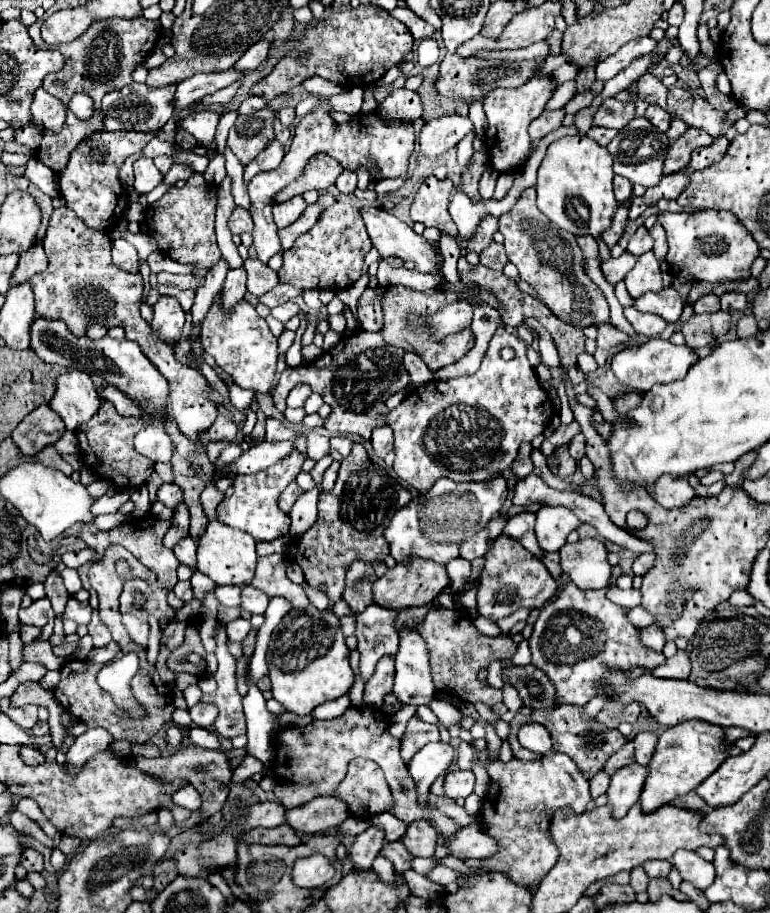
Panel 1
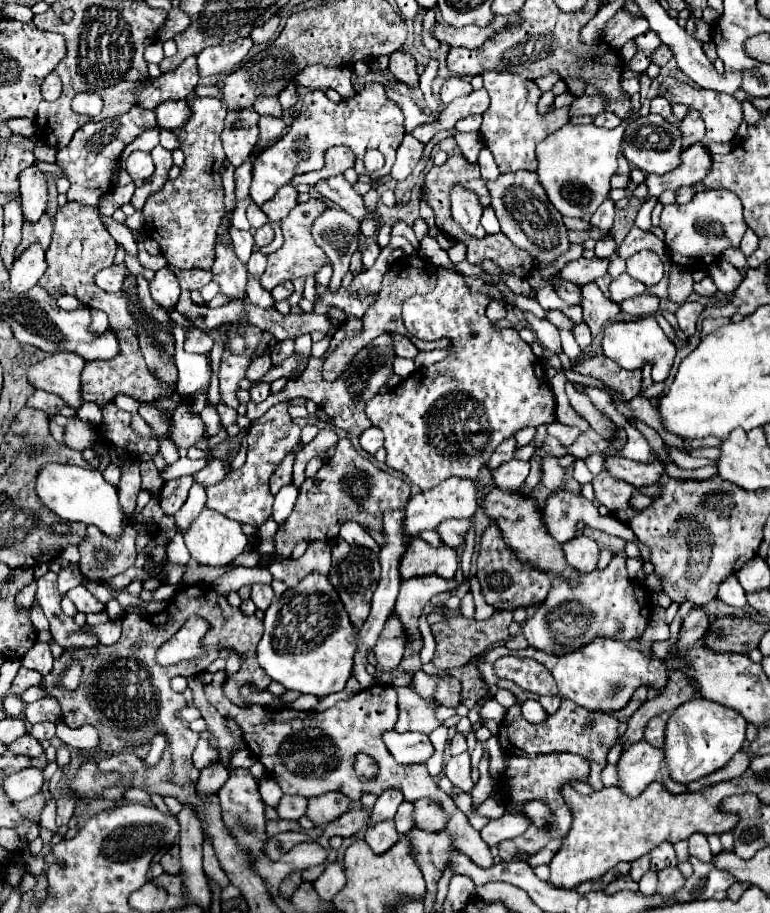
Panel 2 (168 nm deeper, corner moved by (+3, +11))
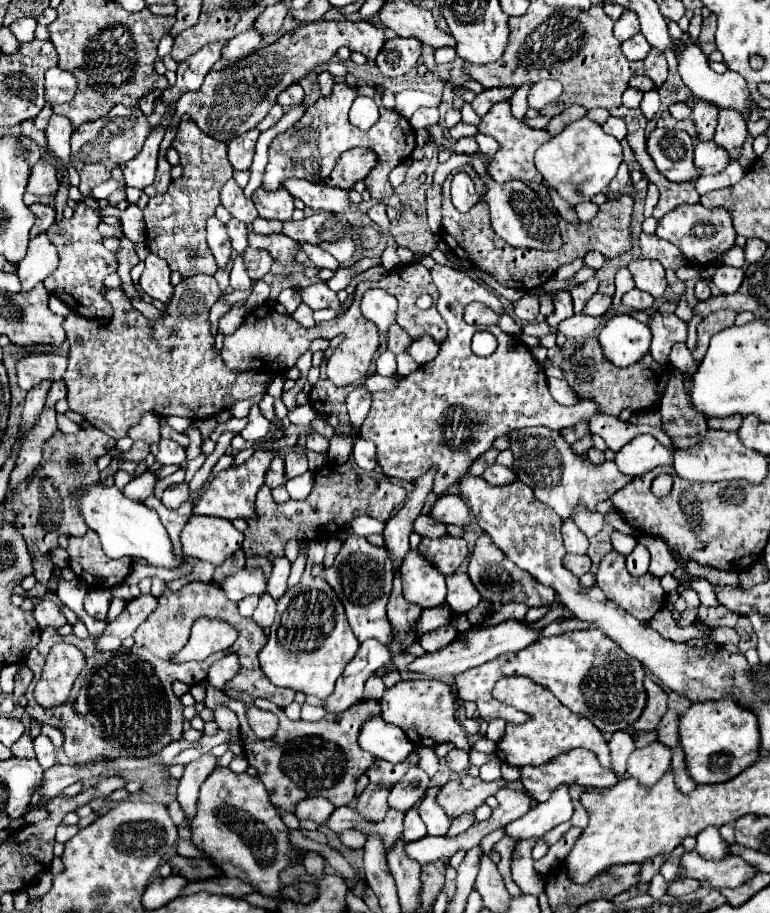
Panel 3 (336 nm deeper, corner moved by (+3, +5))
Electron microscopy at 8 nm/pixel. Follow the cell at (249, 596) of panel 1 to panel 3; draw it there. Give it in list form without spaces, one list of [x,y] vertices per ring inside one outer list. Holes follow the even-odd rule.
[[[269,593],[261,595],[259,605],[257,605],[255,613],[253,613],[255,623],[257,623],[259,627],[271,627],[273,617],[275,617],[275,607],[277,607],[277,603],[275,603],[275,599],[273,599]]]

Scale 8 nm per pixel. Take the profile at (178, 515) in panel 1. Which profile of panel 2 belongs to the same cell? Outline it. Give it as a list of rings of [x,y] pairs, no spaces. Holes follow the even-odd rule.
[[[185,475],[185,477],[179,477],[179,479],[167,481],[163,485],[159,501],[161,501],[161,507],[163,507],[165,515],[175,515],[181,509],[181,505],[187,499],[187,493],[189,493],[191,485],[193,485],[193,475]]]

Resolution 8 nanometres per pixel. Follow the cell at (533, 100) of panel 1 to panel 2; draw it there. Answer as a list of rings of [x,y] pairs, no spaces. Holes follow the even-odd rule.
[[[487,71],[482,75],[485,81],[485,89],[489,91],[491,105],[483,113],[483,125],[481,135],[485,145],[491,149],[495,163],[501,173],[509,171],[537,171],[537,159],[535,159],[535,147],[541,143],[547,135],[555,133],[561,125],[569,122],[569,107],[559,108],[546,116],[537,113],[537,101],[541,97],[539,87],[523,77],[509,72]]]

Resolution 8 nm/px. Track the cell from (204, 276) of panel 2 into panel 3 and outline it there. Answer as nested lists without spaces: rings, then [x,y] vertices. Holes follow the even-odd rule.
[[[193,275],[193,277],[185,277],[177,287],[175,287],[175,295],[169,303],[169,309],[165,311],[163,319],[159,323],[155,321],[147,321],[137,309],[133,309],[133,305],[129,303],[129,299],[125,297],[125,293],[121,287],[117,289],[111,289],[111,287],[103,287],[103,295],[105,299],[113,305],[113,319],[105,325],[105,327],[99,327],[99,321],[87,321],[87,319],[79,319],[79,317],[65,317],[65,327],[67,327],[67,337],[69,337],[69,345],[71,345],[71,351],[69,351],[69,365],[67,365],[67,371],[63,375],[63,381],[67,385],[67,401],[71,405],[71,411],[75,413],[81,413],[83,417],[87,417],[87,421],[97,427],[99,431],[107,433],[109,437],[113,439],[121,439],[127,435],[127,429],[131,425],[135,425],[135,421],[139,421],[139,415],[143,411],[155,411],[157,415],[161,417],[169,417],[169,415],[179,415],[179,417],[189,417],[191,421],[199,421],[199,419],[207,419],[207,417],[213,417],[217,415],[219,411],[223,411],[225,407],[229,407],[231,399],[233,401],[241,401],[241,399],[251,399],[255,395],[261,395],[267,391],[267,385],[269,385],[269,379],[271,375],[265,373],[265,371],[227,371],[227,367],[223,367],[223,361],[221,357],[217,357],[213,353],[213,339],[211,339],[211,325],[209,325],[209,309],[217,303],[217,299],[221,297],[221,291],[217,287],[217,281],[215,277],[209,277],[209,275]]]

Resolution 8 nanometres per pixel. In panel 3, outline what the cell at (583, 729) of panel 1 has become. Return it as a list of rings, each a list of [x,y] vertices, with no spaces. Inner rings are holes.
[[[505,677],[505,679],[499,679],[495,683],[493,695],[499,701],[515,699],[515,707],[531,715],[531,719],[527,723],[519,723],[519,725],[507,723],[505,735],[497,743],[497,755],[503,763],[517,765],[517,767],[543,765],[561,753],[567,753],[571,749],[581,747],[581,749],[593,751],[597,755],[599,763],[605,769],[611,769],[611,755],[609,755],[607,741],[603,737],[603,731],[597,729],[587,717],[577,715],[573,711],[567,711],[567,707],[563,707],[559,703],[559,699],[549,695],[545,687],[537,685],[535,681],[531,681],[527,677]]]

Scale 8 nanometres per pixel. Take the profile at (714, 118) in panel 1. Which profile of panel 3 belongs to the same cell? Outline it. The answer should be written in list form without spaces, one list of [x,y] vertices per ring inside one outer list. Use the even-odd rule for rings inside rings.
[[[719,109],[719,123],[713,141],[723,147],[731,159],[737,159],[747,137],[747,123],[735,109]]]

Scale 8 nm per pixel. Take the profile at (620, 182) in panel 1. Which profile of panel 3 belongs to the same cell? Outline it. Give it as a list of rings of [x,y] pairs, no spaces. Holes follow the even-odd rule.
[[[621,163],[615,179],[613,179],[611,185],[609,185],[609,191],[611,191],[611,193],[623,191],[623,189],[627,187],[627,183],[629,183],[629,169],[627,169],[627,163]]]

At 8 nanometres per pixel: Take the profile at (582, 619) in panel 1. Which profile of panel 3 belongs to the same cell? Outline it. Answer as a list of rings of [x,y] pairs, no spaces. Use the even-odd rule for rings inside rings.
[[[611,551],[601,559],[601,565],[597,569],[597,585],[613,603],[621,605],[627,613],[631,613],[635,619],[643,623],[647,623],[665,603],[665,591],[661,589],[659,579],[649,573],[643,577],[633,577],[625,567],[625,557],[619,555],[617,551]]]

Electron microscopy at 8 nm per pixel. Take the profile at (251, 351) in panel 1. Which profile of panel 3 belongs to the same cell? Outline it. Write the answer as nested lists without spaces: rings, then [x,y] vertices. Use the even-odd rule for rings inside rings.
[[[211,217],[207,221],[207,243],[209,243],[209,249],[213,251],[217,267],[227,269],[227,265],[231,261],[233,247],[231,247],[229,235],[225,231],[225,225],[217,217]]]

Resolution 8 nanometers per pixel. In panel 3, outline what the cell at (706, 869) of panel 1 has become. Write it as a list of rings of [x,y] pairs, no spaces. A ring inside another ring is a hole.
[[[707,827],[705,831],[701,831],[697,835],[697,845],[695,851],[703,857],[703,859],[719,859],[723,855],[729,855],[729,845],[723,843],[719,831],[715,827]]]

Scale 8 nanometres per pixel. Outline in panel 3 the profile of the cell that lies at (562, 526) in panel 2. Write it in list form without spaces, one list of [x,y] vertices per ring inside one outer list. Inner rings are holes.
[[[565,519],[561,525],[561,535],[563,535],[563,543],[565,543],[565,551],[567,553],[577,553],[577,555],[585,555],[589,541],[583,533],[579,533],[579,529],[575,527],[573,521]]]

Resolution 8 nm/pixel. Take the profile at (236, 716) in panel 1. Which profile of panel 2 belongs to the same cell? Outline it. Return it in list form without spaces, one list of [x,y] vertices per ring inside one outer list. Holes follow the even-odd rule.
[[[225,671],[215,673],[213,681],[205,685],[205,697],[221,715],[233,717],[239,723],[249,751],[255,755],[257,761],[263,763],[267,775],[277,781],[283,793],[319,797],[329,791],[341,791],[353,803],[357,803],[363,791],[381,795],[385,789],[401,787],[407,801],[429,797],[441,803],[445,811],[451,813],[447,831],[451,833],[455,847],[479,867],[493,865],[489,845],[471,827],[467,815],[457,809],[451,797],[435,785],[433,777],[427,773],[425,763],[401,765],[391,757],[391,753],[383,745],[381,739],[383,731],[393,729],[397,721],[397,693],[391,685],[373,685],[369,689],[355,693],[347,701],[335,703],[327,711],[317,713],[317,711],[295,711],[289,707],[263,707],[263,705],[241,709],[223,695],[221,681],[225,681],[225,677],[227,677]],[[359,753],[365,753],[377,761],[379,771],[373,777],[359,777],[355,773],[355,757]]]

